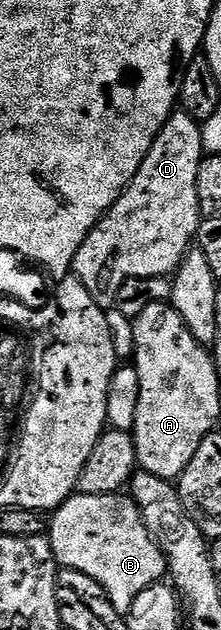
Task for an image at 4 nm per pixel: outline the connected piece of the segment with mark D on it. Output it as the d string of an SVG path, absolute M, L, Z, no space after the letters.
M182 110L172 112L121 198L99 219L75 255L73 274L97 306L113 308L117 290L133 278L170 277L178 270L187 247L199 235L197 170L204 155L200 121Z

